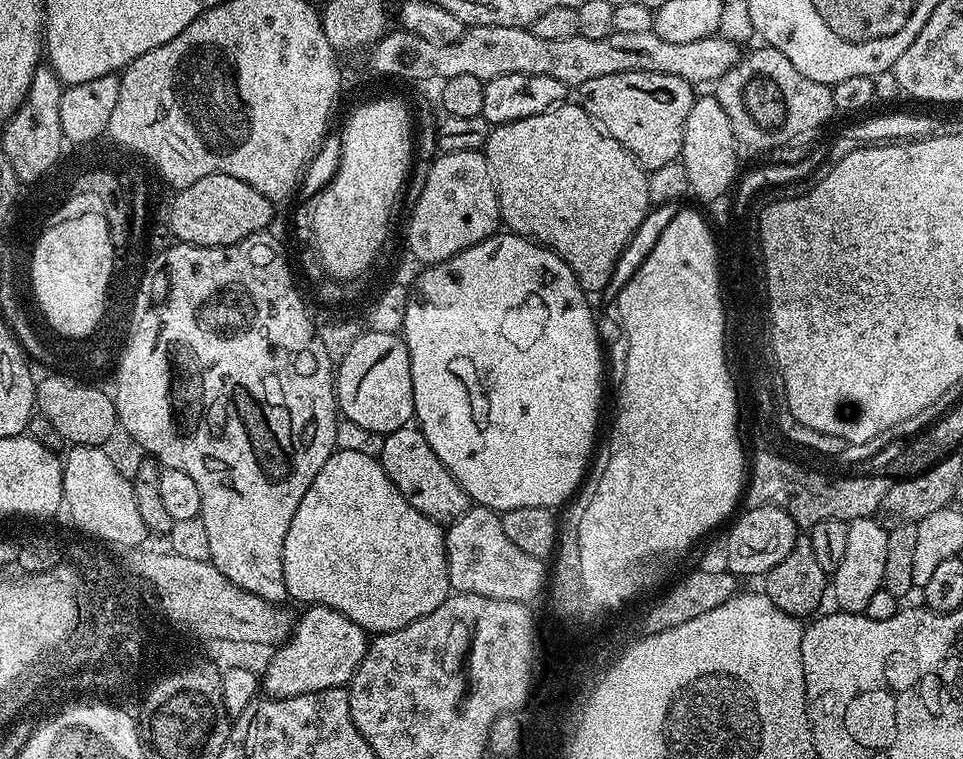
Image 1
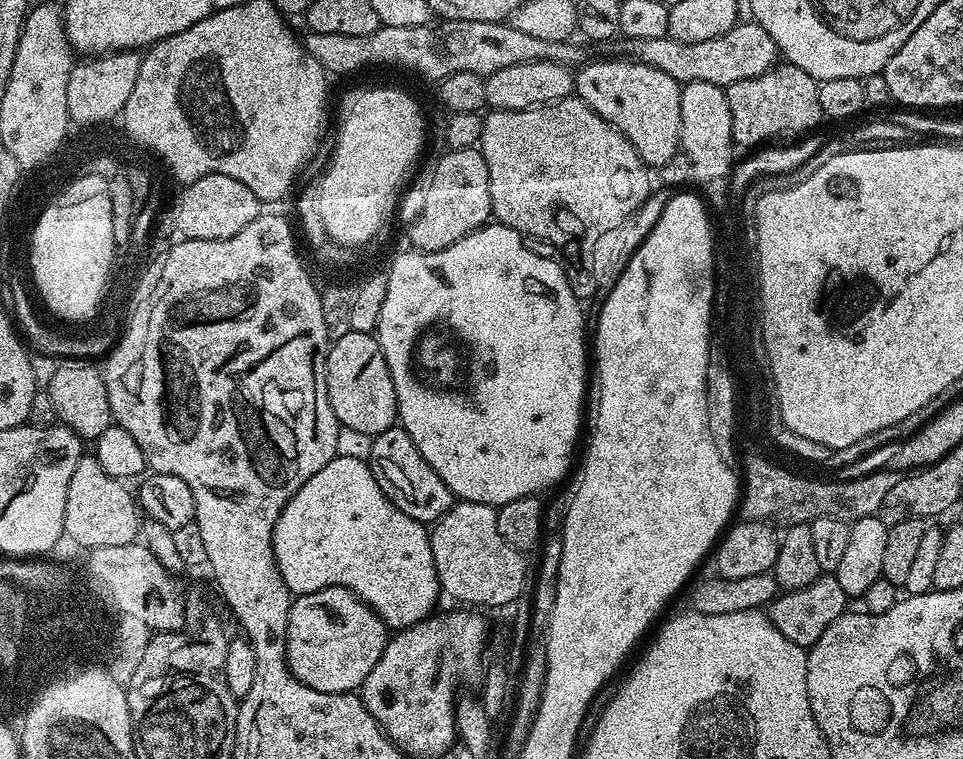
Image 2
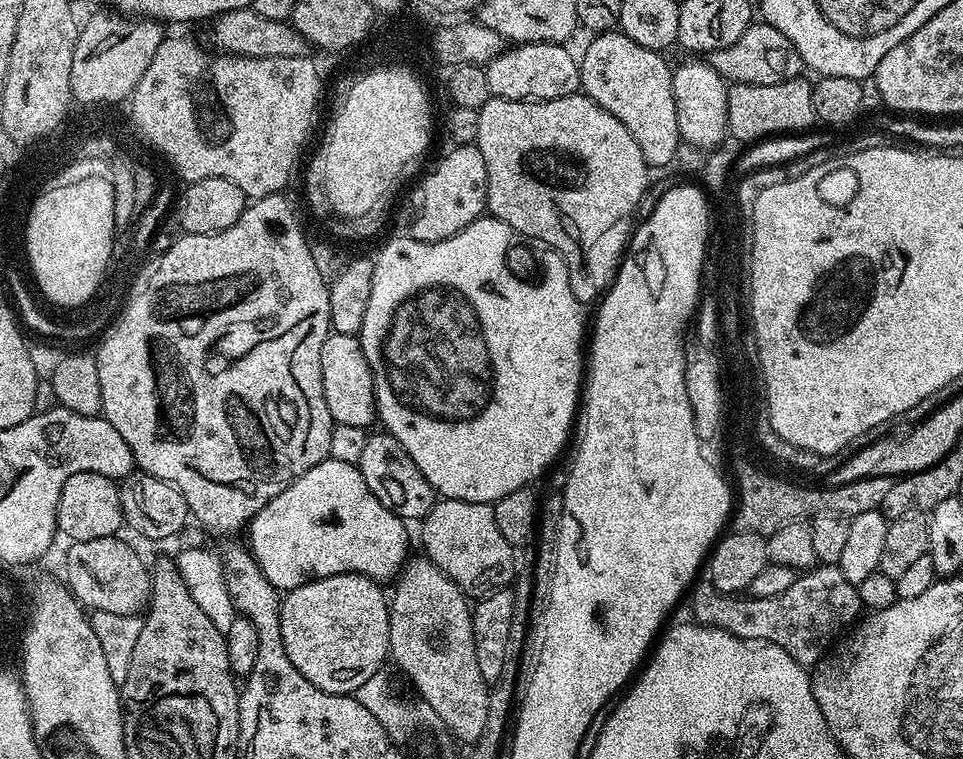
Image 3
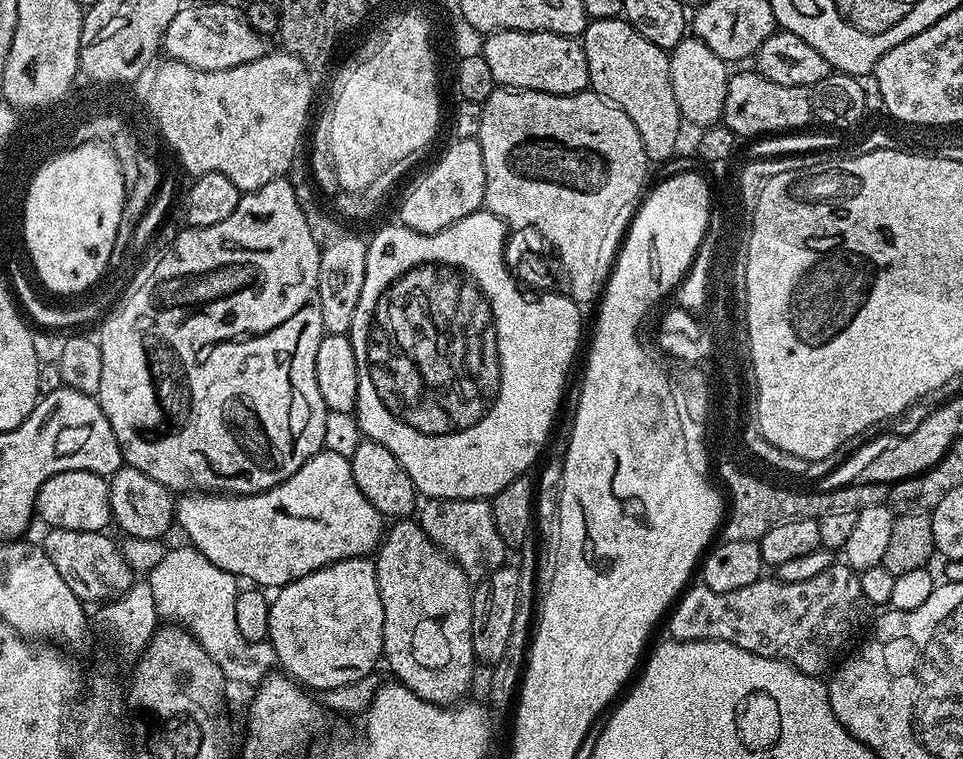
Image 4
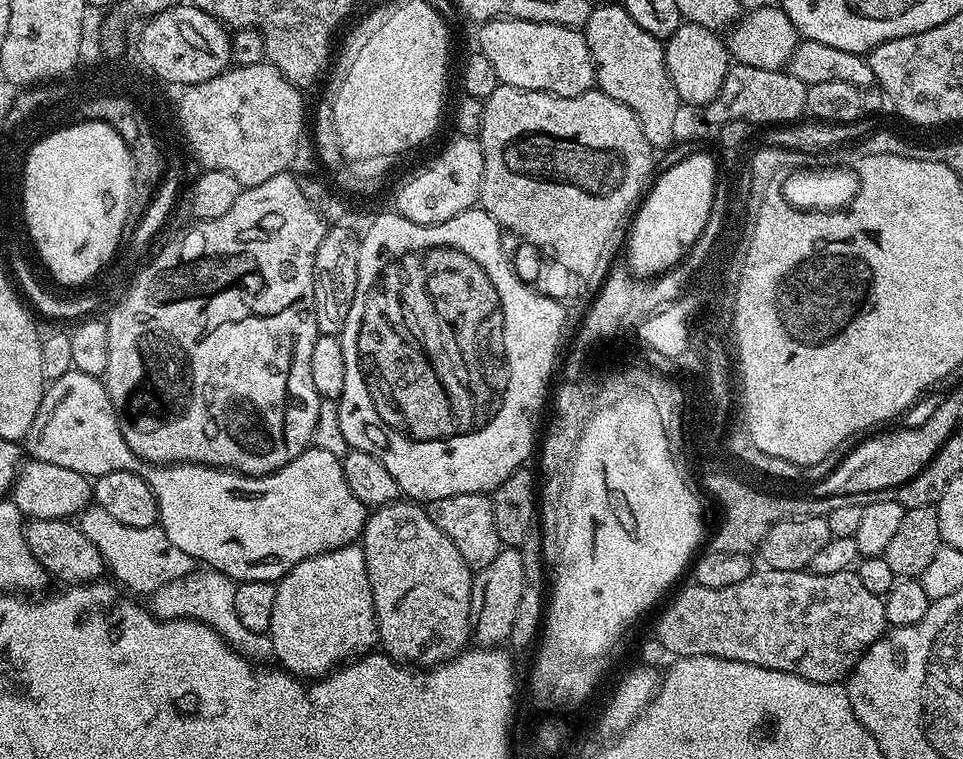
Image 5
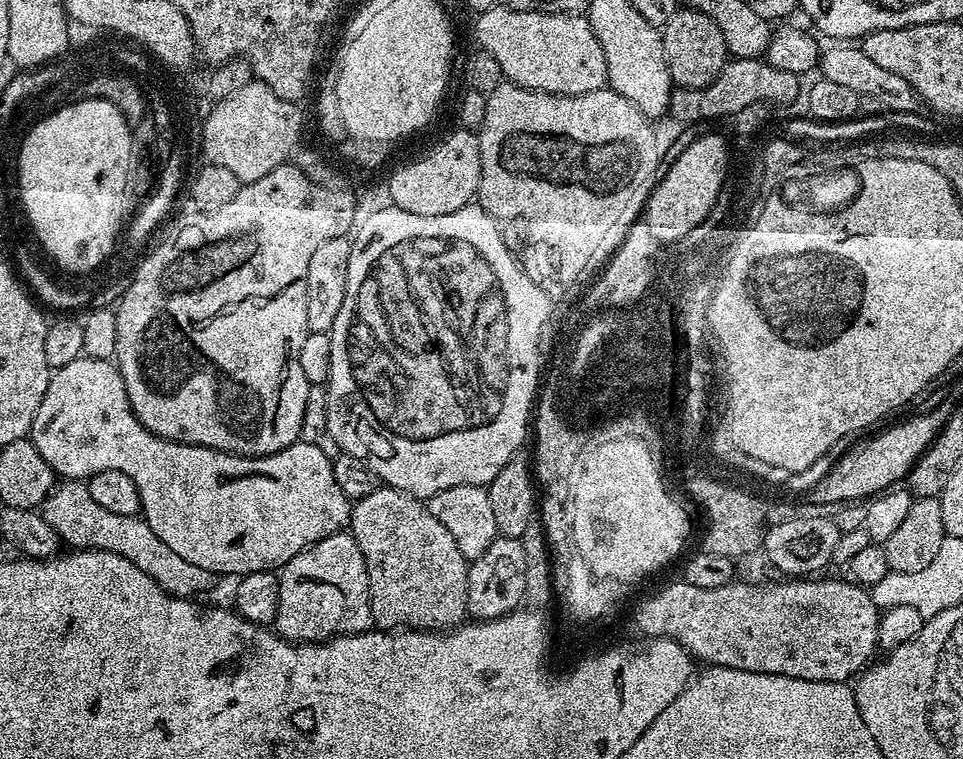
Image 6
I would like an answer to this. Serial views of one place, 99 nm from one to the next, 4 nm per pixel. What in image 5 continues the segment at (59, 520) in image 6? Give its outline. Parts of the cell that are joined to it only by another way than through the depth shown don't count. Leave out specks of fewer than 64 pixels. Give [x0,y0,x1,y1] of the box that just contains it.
[78,506,194,594]

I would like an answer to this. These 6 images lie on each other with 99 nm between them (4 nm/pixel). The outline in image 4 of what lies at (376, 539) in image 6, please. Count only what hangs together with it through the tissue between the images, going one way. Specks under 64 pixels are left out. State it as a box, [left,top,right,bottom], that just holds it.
[375,520,474,706]

